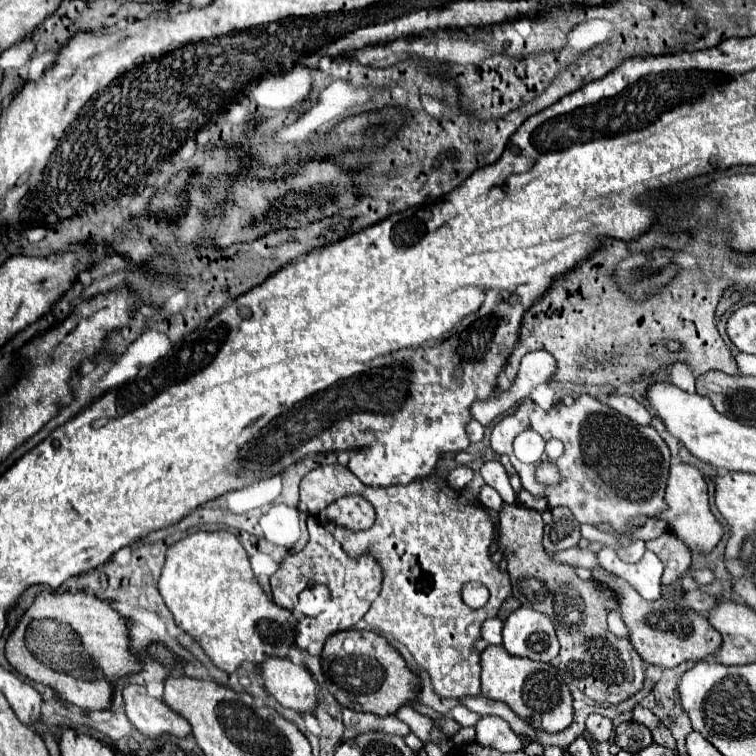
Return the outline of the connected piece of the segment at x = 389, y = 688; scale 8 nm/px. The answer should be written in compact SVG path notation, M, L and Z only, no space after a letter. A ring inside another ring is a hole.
M347 629L333 633L321 653L327 689L341 707L353 711L367 711L375 715L391 715L419 693L419 679L407 669L399 651L395 651L385 637L373 631Z

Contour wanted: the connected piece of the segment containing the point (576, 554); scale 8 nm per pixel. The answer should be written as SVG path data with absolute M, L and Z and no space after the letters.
M573 547L569 551L563 551L563 553L555 553L555 555L549 555L551 559L557 559L557 561L563 561L567 565L577 565L577 567L585 567L589 571L595 569L597 565L597 555L589 549L581 549L581 547Z

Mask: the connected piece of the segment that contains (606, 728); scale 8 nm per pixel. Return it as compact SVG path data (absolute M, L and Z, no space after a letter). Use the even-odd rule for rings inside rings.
M589 715L587 717L587 731L597 739L597 741L607 741L613 735L613 725L611 719L603 717L603 715Z

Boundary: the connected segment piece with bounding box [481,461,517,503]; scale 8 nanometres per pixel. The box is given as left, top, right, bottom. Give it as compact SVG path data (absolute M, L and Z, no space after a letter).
M485 461L481 467L481 477L489 487L493 487L505 503L517 503L517 495L509 485L509 477L499 461Z

